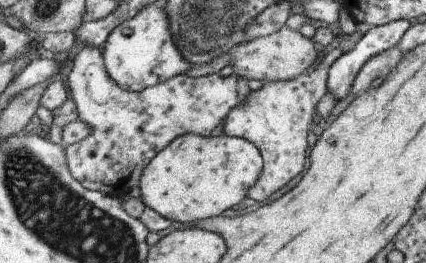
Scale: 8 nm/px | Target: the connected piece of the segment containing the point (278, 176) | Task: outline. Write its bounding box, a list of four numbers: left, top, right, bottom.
[224,47,344,202]

